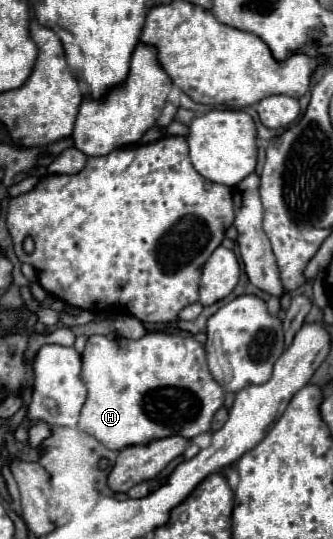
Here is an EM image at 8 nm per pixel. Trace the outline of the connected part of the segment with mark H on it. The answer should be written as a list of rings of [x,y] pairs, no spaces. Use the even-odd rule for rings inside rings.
[[[146,333],[132,341],[126,337],[106,339],[104,335],[92,335],[82,353],[82,381],[88,387],[88,399],[82,407],[78,429],[116,451],[130,445],[148,445],[150,441],[174,435],[192,441],[210,431],[216,409],[224,405],[224,389],[212,377],[206,363],[206,351],[194,337]]]

